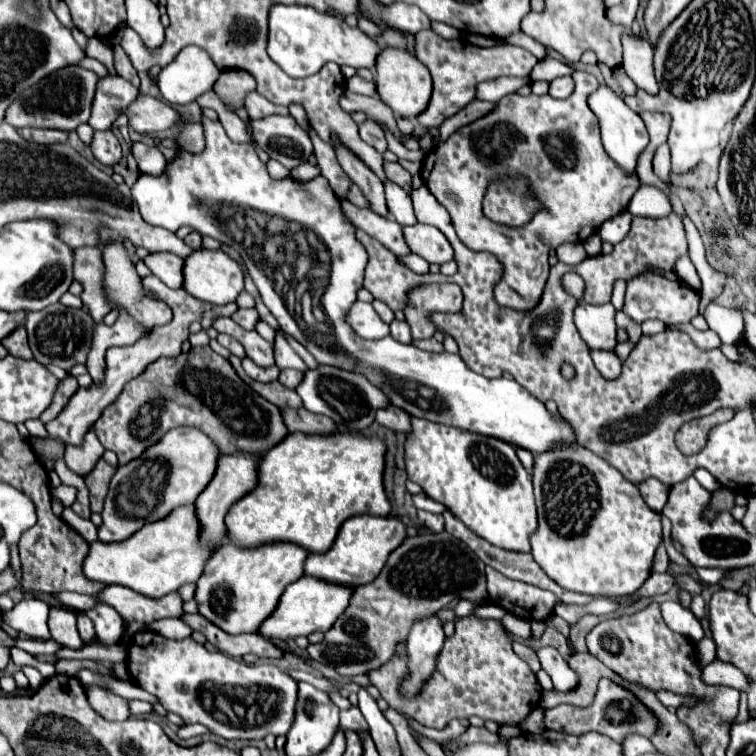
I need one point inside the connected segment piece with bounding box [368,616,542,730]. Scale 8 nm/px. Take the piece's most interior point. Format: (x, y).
(477, 673)

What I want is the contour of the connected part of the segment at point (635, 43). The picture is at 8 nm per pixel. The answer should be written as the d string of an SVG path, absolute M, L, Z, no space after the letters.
M624 36L624 70L632 78L632 82L648 92L658 94L658 82L654 78L654 50L648 40L636 40L630 36Z

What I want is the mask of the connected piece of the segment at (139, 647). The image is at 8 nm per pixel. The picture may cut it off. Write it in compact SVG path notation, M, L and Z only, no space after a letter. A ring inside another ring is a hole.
M152 630L138 632L128 642L128 672L130 678L146 692L154 694L158 702L168 710L178 714L184 724L204 724L216 736L234 740L262 740L266 734L288 734L292 726L294 706L296 706L296 680L272 664L246 664L220 650L208 650L194 638L172 640L164 638Z

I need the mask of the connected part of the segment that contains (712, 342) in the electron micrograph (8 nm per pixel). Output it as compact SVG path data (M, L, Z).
M690 328L690 336L692 336L694 344L696 344L698 348L702 348L702 350L712 350L712 348L718 348L718 346L722 344L720 338L718 338L718 334L712 332L712 330L698 332L696 328Z

